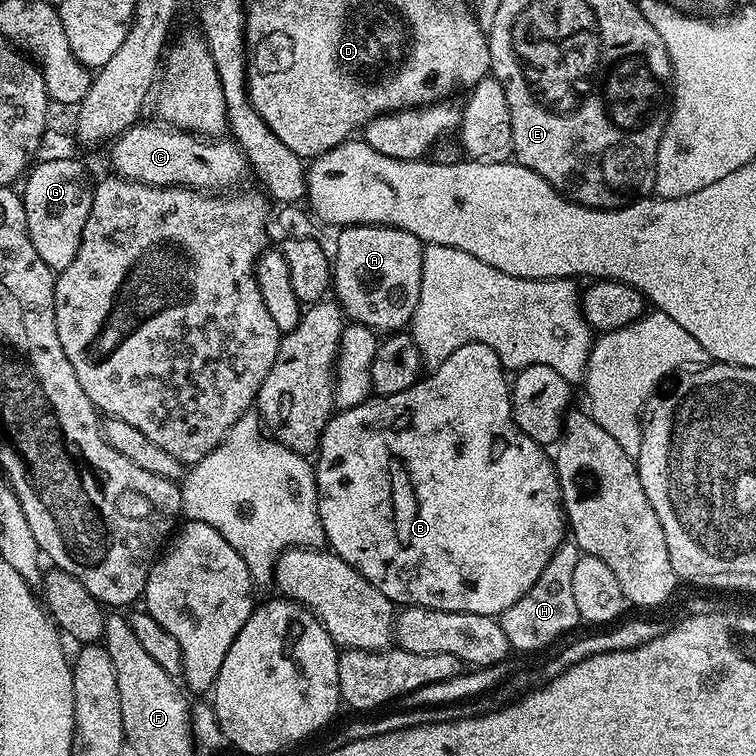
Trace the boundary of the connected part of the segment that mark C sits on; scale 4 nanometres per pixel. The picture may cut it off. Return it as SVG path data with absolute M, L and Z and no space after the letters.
M137 122L132 125L131 128L126 129L121 136L116 137L111 141L110 147L112 148L108 152L108 160L112 163L111 171L117 176L122 176L126 180L133 180L134 182L142 182L143 184L149 184L150 186L158 186L159 188L194 188L197 190L203 190L209 194L220 194L225 190L235 189L244 180L244 175L249 175L250 167L248 160L244 156L243 151L239 146L231 139L228 138L205 138L203 136L197 136L194 132L183 132L181 128L173 128L171 126L165 126L163 123L155 122L156 124L144 124L145 122Z

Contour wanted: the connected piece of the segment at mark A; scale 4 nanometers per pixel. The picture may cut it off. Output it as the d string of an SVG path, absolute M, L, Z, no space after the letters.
M350 224L337 232L340 233L336 236L331 287L341 312L351 323L371 328L377 334L395 334L407 329L412 323L412 315L418 306L418 294L422 290L422 254L425 245L414 238L414 234L391 228L388 224Z

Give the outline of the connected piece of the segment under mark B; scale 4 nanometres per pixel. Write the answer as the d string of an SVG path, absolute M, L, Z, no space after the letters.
M470 342L466 346L458 346L450 358L446 358L406 390L389 396L373 395L358 406L337 411L320 435L320 447L314 456L314 471L316 493L320 499L318 514L324 527L327 547L350 566L354 566L362 578L382 590L382 594L386 594L393 605L499 617L501 612L514 606L514 602L518 602L518 598L522 598L522 594L526 594L534 582L538 582L538 574L546 570L546 562L550 562L553 554L565 543L566 517L553 457L549 453L547 456L542 445L522 434L522 430L518 430L512 421L510 380L504 375L506 369L490 346L482 342Z

